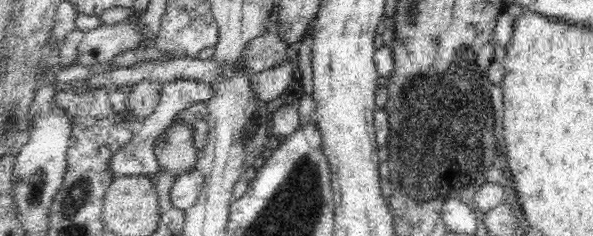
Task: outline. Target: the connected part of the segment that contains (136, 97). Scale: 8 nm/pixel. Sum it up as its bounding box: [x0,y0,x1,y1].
[115,81,162,127]

